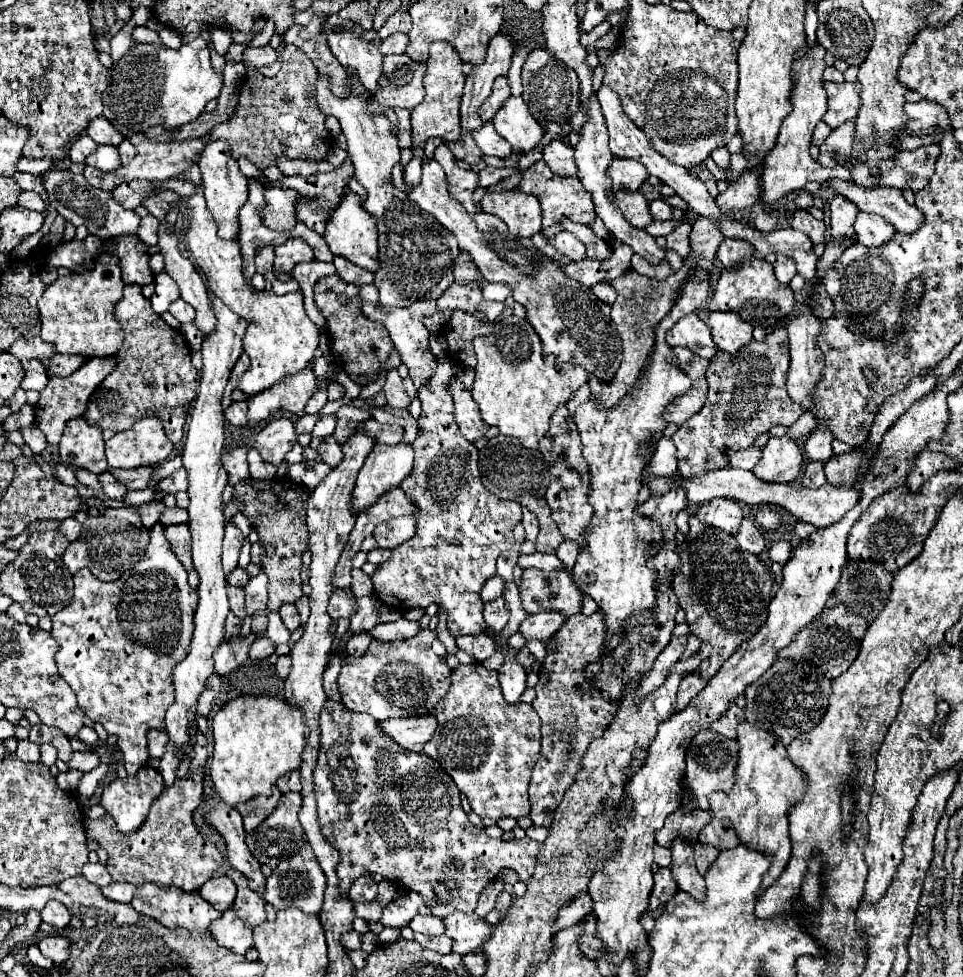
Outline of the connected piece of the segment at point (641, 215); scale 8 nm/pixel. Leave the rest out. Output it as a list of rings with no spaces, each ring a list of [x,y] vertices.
[[[617,191],[615,195],[617,205],[621,207],[625,219],[635,225],[635,227],[645,227],[651,223],[651,215],[649,215],[649,207],[647,207],[647,199],[641,191]]]

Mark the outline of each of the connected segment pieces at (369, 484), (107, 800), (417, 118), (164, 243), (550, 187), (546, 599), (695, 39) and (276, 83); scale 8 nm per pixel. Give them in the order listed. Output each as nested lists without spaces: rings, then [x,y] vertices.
[[[411,443],[397,445],[377,445],[365,459],[357,475],[357,485],[353,489],[353,511],[369,507],[379,495],[389,487],[399,487],[399,483],[413,469],[413,447]]]
[[[143,767],[133,779],[115,779],[101,791],[99,805],[115,819],[121,833],[141,827],[151,803],[163,793],[163,779],[157,769]]]
[[[435,41],[429,51],[427,59],[427,73],[423,79],[425,85],[425,99],[411,111],[411,127],[413,127],[413,159],[407,165],[405,173],[405,183],[407,185],[417,185],[421,177],[421,165],[423,165],[423,145],[429,137],[441,137],[445,141],[457,141],[459,139],[459,103],[461,103],[461,93],[463,93],[463,83],[465,75],[461,71],[463,61],[457,55],[457,51],[447,45],[445,41]]]
[[[167,221],[159,223],[157,247],[165,259],[165,273],[179,285],[181,299],[185,299],[187,303],[191,303],[195,307],[197,327],[203,333],[209,333],[215,327],[215,317],[213,317],[213,311],[209,305],[207,287],[205,287],[203,279],[199,277],[199,273],[195,271],[193,263],[187,257],[183,257],[183,253],[179,251],[177,233],[173,233],[173,229],[175,227],[169,227]]]
[[[537,161],[533,163],[521,177],[521,183],[519,183],[521,191],[525,193],[533,193],[539,197],[541,201],[541,213],[543,213],[543,233],[547,237],[553,237],[555,233],[561,231],[559,227],[559,219],[561,217],[569,217],[571,221],[575,223],[585,223],[585,225],[591,225],[595,221],[595,209],[593,209],[593,201],[591,201],[591,195],[581,187],[581,181],[577,177],[559,177],[555,175],[545,161]]]
[[[525,569],[521,577],[521,603],[527,613],[539,613],[539,611],[549,611],[549,609],[559,609],[567,615],[581,613],[581,591],[577,591],[575,583],[571,581],[567,571],[537,571],[537,569]]]
[[[631,3],[619,49],[605,63],[603,85],[609,85],[621,99],[625,115],[647,135],[651,147],[665,159],[693,167],[703,163],[713,149],[725,147],[737,133],[735,95],[737,95],[737,49],[739,41],[731,31],[709,27],[695,13],[679,13],[671,5]]]
[[[285,45],[281,51],[281,69],[275,77],[265,77],[253,71],[245,77],[241,87],[239,105],[227,123],[215,125],[209,131],[209,139],[225,139],[231,143],[231,155],[237,159],[247,155],[247,159],[263,171],[275,165],[279,155],[287,159],[313,159],[321,161],[331,149],[331,135],[325,129],[325,115],[319,111],[315,101],[315,82],[318,71],[309,57],[293,45]]]

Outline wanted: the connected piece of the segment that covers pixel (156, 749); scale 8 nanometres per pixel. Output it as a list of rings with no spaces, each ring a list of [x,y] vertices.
[[[151,729],[147,733],[147,745],[149,745],[151,757],[161,757],[165,753],[165,745],[167,745],[167,731]]]

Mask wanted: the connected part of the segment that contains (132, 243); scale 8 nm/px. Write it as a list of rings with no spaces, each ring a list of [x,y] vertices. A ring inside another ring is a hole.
[[[117,237],[117,249],[111,249],[111,253],[121,259],[123,283],[147,285],[153,281],[153,273],[149,271],[149,255],[145,253],[139,237]]]

